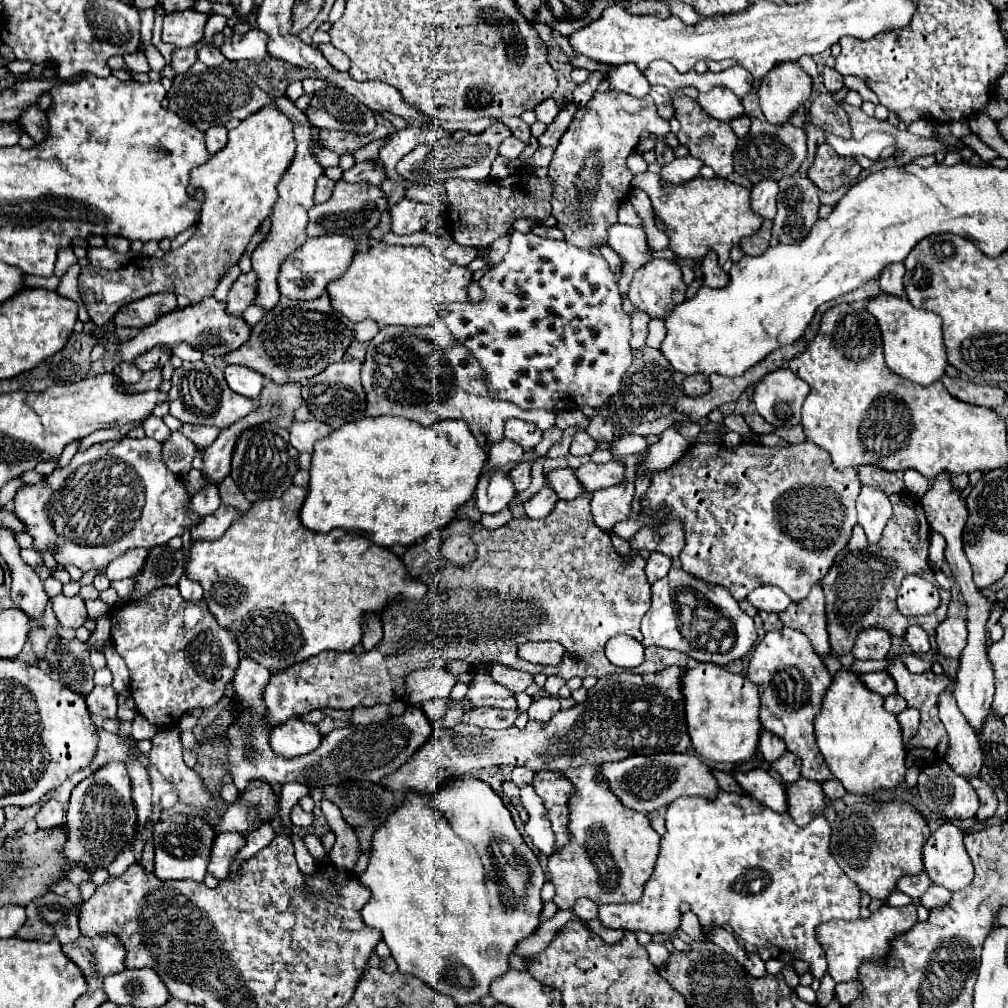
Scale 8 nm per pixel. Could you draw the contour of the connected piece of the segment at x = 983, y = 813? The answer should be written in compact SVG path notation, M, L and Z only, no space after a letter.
M966 778L966 780L974 786L974 790L980 796L980 810L978 810L976 818L978 820L986 820L986 818L994 816L996 806L998 806L998 800L996 800L996 794L992 792L992 788L988 786L988 782L984 782L982 778Z

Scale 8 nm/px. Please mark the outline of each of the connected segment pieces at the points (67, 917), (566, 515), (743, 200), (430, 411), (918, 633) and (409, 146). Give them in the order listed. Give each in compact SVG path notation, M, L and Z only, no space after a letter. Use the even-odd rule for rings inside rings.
M44 894L42 898L36 898L34 902L30 902L30 906L26 906L28 918L22 926L22 930L18 930L18 938L24 940L52 940L56 938L60 944L68 944L78 940L80 930L78 930L78 906L74 906L74 902L70 902L68 898L60 898L56 894Z
M584 492L584 494L582 494L582 496L578 496L578 498L574 498L574 500L560 500L560 502L558 502L558 504L556 504L556 508L554 508L554 512L552 512L552 516L548 516L548 518L544 518L544 520L532 520L532 518L516 518L516 520L512 520L512 522L510 522L510 524L506 524L506 526L502 526L502 528L498 528L498 530L486 530L486 528L484 528L484 526L482 526L482 524L480 524L480 522L478 522L478 524L476 524L476 522L472 522L472 528L470 528L470 536L472 536L472 540L474 540L474 542L476 542L476 546L478 546L478 560L474 560L474 562L470 562L470 564L464 564L464 566L454 566L454 564L450 564L450 562L442 562L442 554L440 554L440 544L442 544L442 538L428 538L428 540L424 540L424 542L420 542L420 544L414 544L414 546L410 546L410 548L408 548L408 552L406 552L406 554L404 554L404 556L402 556L402 560L404 560L404 564L406 564L406 566L408 566L408 572L410 572L410 574L412 574L412 576L416 576L416 578L420 578L420 580L422 580L422 578L424 578L424 576L426 576L426 578L428 578L428 586L430 586L430 592L428 592L428 598L424 598L424 600L422 600L422 602L416 602L416 604L412 604L412 602L406 602L406 604L402 604L402 606L400 606L400 604L392 604L392 606L390 606L390 608L388 608L388 610L386 610L386 612L384 612L384 614L382 614L382 616L380 616L380 622L382 622L382 628L384 628L384 638L382 638L382 642L380 642L380 644L378 644L378 646L376 646L376 648L374 648L374 650L370 650L370 652L362 652L362 654L354 654L354 652L322 652L322 654L318 654L318 656L314 656L314 658L310 658L310 660L306 660L306 662L300 662L300 664L294 664L294 666L290 666L290 668L286 668L286 670L284 670L284 672L276 672L276 674L274 674L274 676L272 676L272 680L270 680L270 684L268 684L268 686L266 686L266 692L264 692L264 700L266 700L266 706L268 706L268 710L270 710L270 716L272 716L272 718L270 718L270 720L272 720L272 724L274 724L274 726L278 726L278 724L282 724L282 722L286 722L286 720L288 720L288 718L296 718L296 716L302 716L302 714L306 714L306 712L310 712L310 710L314 710L314 708L328 708L328 706L330 706L330 708L346 708L346 710L350 710L350 708L358 708L358 706L376 706L376 704L382 704L382 702L394 702L394 700L404 700L404 690L406 690L406 686L404 686L404 680L406 680L406 676L408 676L408 674L410 674L410 672L414 672L414 670L422 670L422 668L444 668L444 666L446 666L446 662L444 662L444 660L442 660L442 654L458 654L458 650L460 650L460 654L458 654L458 658L462 658L462 660L464 660L464 658L466 658L466 662L468 662L468 664L472 664L472 666L474 666L474 664L482 664L482 662L496 662L496 664L504 664L504 666L510 666L510 668L516 668L516 670L522 670L522 672L528 672L528 674L532 674L532 676L534 676L534 674L544 674L544 676L552 676L552 674L554 674L554 676L560 676L560 678L564 678L564 680L570 680L570 678L574 678L574 676L578 676L578 678L586 678L586 676L596 676L596 678L604 678L604 676L608 676L608 674L616 674L616 672L620 672L620 668L616 668L616 666L614 666L614 664L612 664L612 668L610 668L610 662L608 662L608 658L606 658L606 656L604 656L604 644L606 644L606 642L608 642L608 640L610 640L610 638L612 638L612 636L616 636L616 634L626 634L626 636L632 636L632 638L634 638L634 640L642 640L642 634L640 634L640 620L642 620L642 616L644 616L644 614L646 614L646 612L648 612L648 608L650 608L650 596L652 596L652 594L650 594L650 584L648 584L648 580L646 580L646 574L644 574L644 566L646 566L646 560L644 560L644 558L640 558L640 556L634 556L634 558L630 558L630 564L624 564L624 560L622 560L622 556L620 556L620 554L618 554L618 552L616 552L616 548L614 548L614 546L612 546L612 540L610 540L610 536L608 536L608 534L606 534L606 532L602 532L602 530L598 530L598 526L594 526L594 522L592 522L592 512L590 512L590 498L592 498L592 496L590 496L590 494L588 494L588 492ZM444 596L446 596L446 602L448 602L448 612L438 612L438 614L432 614L432 616L430 616L430 618L422 618L422 616L424 616L424 614L426 614L426 612L428 612L428 610L430 610L430 608L432 608L432 604L434 604L434 602L436 602L436 600L438 600L438 602L440 602L440 600L442 600L442 598L444 598ZM546 640L554 640L554 642L560 642L560 644L562 644L562 646L564 646L564 648L566 648L566 658L564 658L564 660L562 660L562 662L560 662L560 664L558 664L558 666L552 666L552 670L548 670L548 668L546 668L546 666L534 666L534 664L528 664L528 662L522 662L522 660L520 660L520 658L518 658L518 656L516 656L516 650L518 650L518 646L520 646L520 644L524 644L524 642L546 642Z
M642 172L632 176L632 186L642 188L650 200L656 216L666 224L666 234L670 238L670 250L676 252L678 258L702 258L708 250L718 252L720 264L730 258L730 250L740 244L742 238L752 236L762 226L762 218L754 214L750 206L750 190L734 184L724 178L692 178L690 182L670 186L662 182L658 174Z
M436 322L436 326L384 326L376 334L376 338L368 344L366 360L362 366L362 386L366 390L368 416L402 416L414 422L420 422L422 426L434 426L442 420L464 420L478 440L482 448L490 448L494 442L502 440L502 426L506 424L506 418L520 418L526 422L534 423L540 430L548 430L554 426L554 412L546 410L522 410L520 406L514 406L514 402L498 402L496 398L490 398L486 390L486 378L482 374L482 366L478 366L478 360L462 346L454 334L450 334L448 326L444 322Z
M912 624L912 626L906 630L904 640L910 644L910 648L912 648L916 654L926 654L926 652L930 652L928 634L926 634L918 624Z
M428 126L404 128L400 132L394 132L388 138L384 138L384 146L380 148L380 160L386 164L386 170L390 170L388 174L392 174L398 160L402 160L416 146L438 140L442 134L444 134L442 128L428 128Z

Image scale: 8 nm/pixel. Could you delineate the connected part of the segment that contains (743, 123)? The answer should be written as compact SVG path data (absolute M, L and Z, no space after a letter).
M740 116L740 118L732 120L732 122L730 122L730 126L732 126L732 130L736 132L736 136L738 136L738 138L744 138L744 136L748 134L748 130L750 130L750 118Z

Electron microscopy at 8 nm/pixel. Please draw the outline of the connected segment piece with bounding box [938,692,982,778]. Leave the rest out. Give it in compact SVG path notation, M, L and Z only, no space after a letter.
M946 692L938 700L938 716L946 726L950 736L950 746L944 760L960 776L980 776L982 766L982 748L978 742L978 732L966 724L964 714L958 710L956 698L952 692Z

